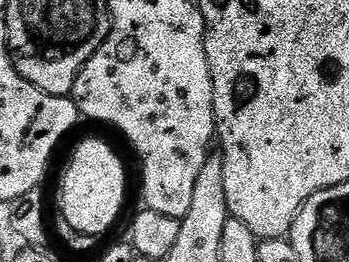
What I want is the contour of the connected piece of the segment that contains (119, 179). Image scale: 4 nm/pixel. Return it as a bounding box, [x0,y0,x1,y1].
[58,140,126,238]

